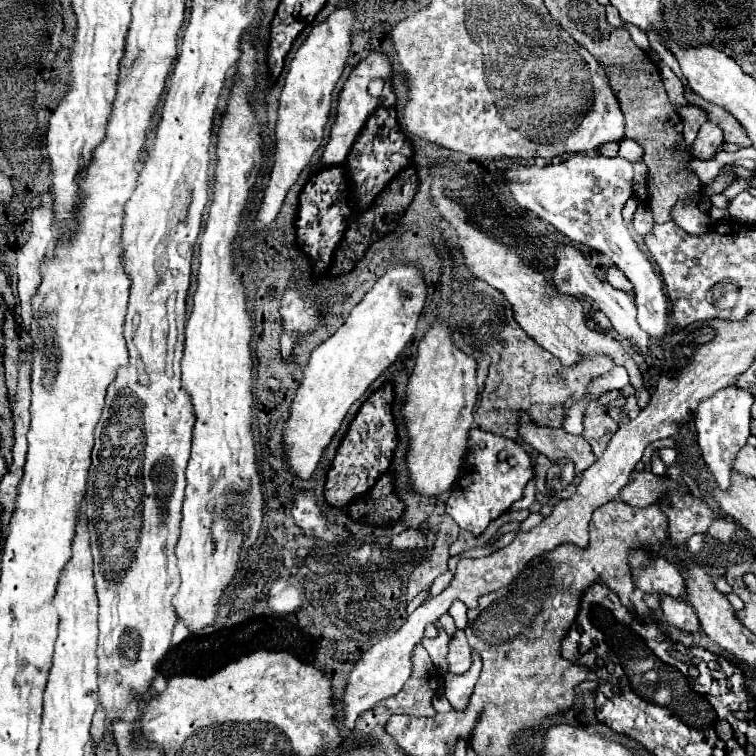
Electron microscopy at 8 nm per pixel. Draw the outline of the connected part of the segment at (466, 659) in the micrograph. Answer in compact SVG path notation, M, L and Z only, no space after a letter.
M457 630L455 638L449 642L447 660L449 660L449 672L453 674L465 674L471 666L471 648L461 630Z

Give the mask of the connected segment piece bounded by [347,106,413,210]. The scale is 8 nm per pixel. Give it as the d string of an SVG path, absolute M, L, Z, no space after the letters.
M377 108L367 124L363 126L359 138L355 140L349 156L347 156L347 170L351 180L351 192L357 200L357 210L367 208L379 192L391 182L393 176L397 176L411 160L413 156L413 142L401 132L401 126L397 122L397 110L391 108Z

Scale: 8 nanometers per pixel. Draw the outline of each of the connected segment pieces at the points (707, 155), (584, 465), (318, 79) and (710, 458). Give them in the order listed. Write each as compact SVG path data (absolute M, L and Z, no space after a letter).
M705 122L693 142L693 148L689 150L693 158L699 160L711 160L717 154L717 148L723 144L723 132L713 122Z
M521 416L521 440L545 454L551 462L559 462L561 458L571 460L575 464L575 476L581 476L595 462L595 454L585 438L571 436L563 428L537 426L527 416Z
M353 4L331 12L321 24L313 26L313 30L309 32L309 36L305 38L305 42L301 44L301 48L297 50L289 66L285 88L281 92L281 106L279 106L279 118L277 118L275 164L273 164L269 184L265 188L263 204L257 212L257 224L255 224L257 228L263 228L275 220L287 190L295 184L295 180L299 178L303 168L311 162L313 154L323 142L325 124L331 112L331 94L333 94L333 88L337 86L337 80L343 74L343 68L351 52L353 22L355 22Z
M731 384L727 388L717 390L711 398L703 400L695 412L695 428L697 428L697 442L701 448L701 456L705 464L711 468L713 476L717 478L721 490L729 488L733 458L747 444L751 404L753 404L753 394L749 390Z

